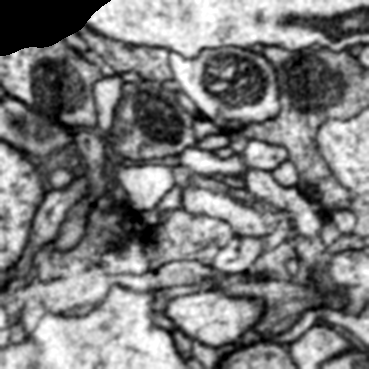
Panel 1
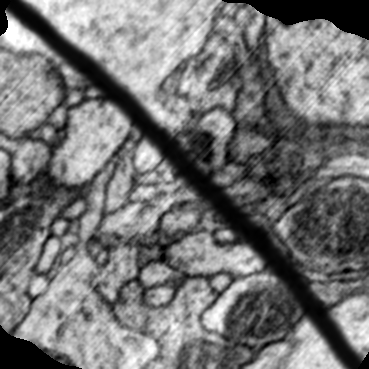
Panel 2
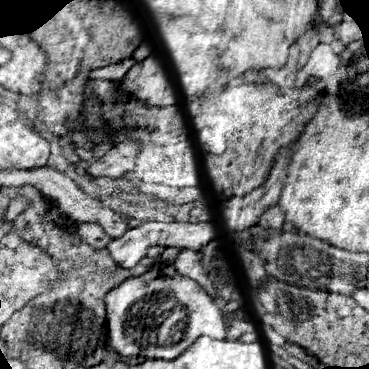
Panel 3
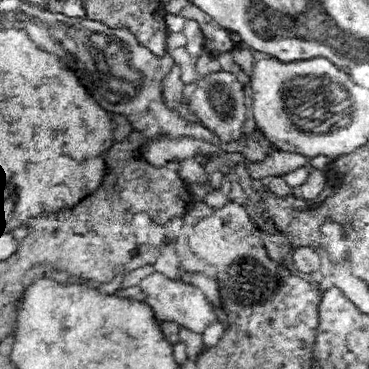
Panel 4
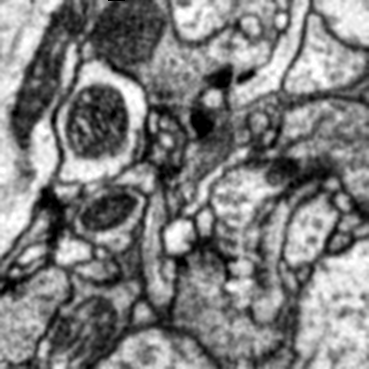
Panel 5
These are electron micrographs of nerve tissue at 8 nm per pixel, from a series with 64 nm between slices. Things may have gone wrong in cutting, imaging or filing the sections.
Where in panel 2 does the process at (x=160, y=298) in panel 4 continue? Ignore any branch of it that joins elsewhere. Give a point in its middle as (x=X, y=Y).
(x=97, y=127)

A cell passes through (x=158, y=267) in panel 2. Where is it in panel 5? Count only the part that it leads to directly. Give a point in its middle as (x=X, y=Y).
(x=212, y=99)

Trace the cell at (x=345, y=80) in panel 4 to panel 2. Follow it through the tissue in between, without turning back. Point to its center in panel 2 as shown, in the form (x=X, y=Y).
(x=258, y=309)

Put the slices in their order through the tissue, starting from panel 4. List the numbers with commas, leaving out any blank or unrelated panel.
4, 5, 3, 1, 2

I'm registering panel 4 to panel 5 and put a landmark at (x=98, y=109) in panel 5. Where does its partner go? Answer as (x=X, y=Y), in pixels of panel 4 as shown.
(x=327, y=104)

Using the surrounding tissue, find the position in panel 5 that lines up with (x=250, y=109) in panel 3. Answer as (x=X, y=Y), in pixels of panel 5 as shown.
(x=250, y=327)

